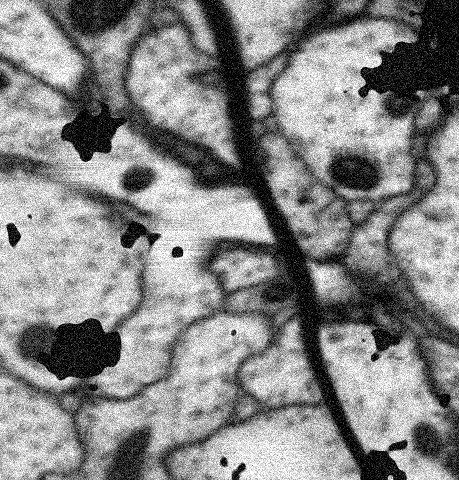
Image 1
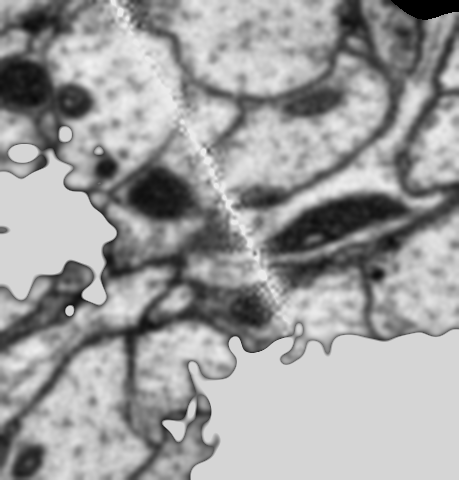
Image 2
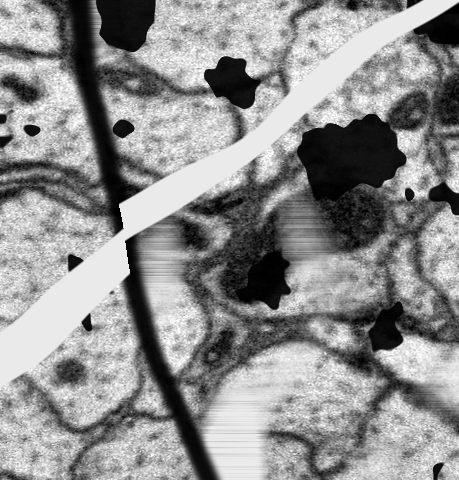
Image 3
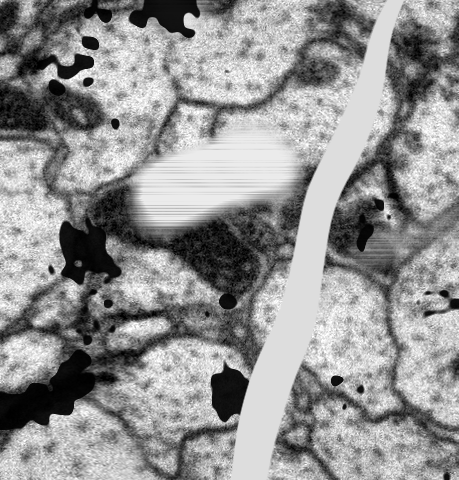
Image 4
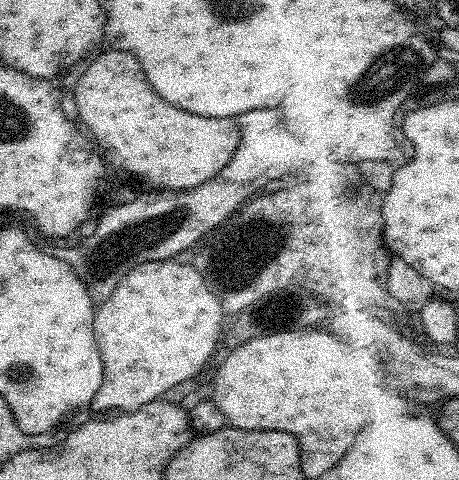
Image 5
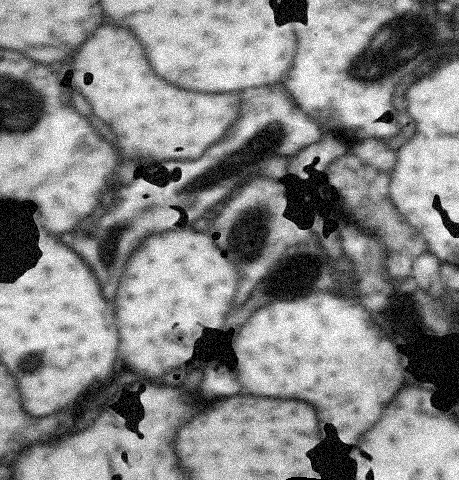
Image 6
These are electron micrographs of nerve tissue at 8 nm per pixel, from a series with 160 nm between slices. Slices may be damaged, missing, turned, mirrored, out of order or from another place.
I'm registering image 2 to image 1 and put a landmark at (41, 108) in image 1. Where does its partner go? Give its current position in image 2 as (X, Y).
(454, 127)

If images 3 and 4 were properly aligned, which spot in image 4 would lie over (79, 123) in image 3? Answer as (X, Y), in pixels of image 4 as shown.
(433, 143)

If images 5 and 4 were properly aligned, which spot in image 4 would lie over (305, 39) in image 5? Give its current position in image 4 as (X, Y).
(150, 62)

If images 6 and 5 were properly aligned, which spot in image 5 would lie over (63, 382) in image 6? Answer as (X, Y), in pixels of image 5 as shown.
(43, 405)

